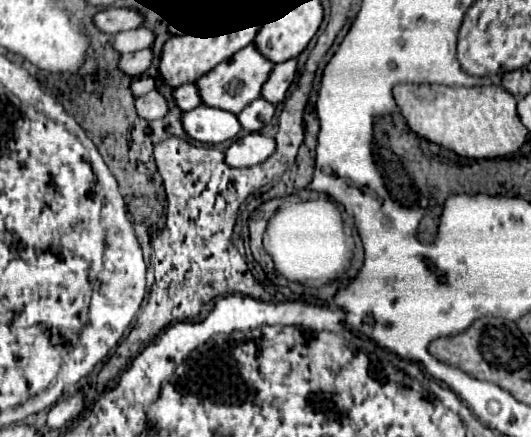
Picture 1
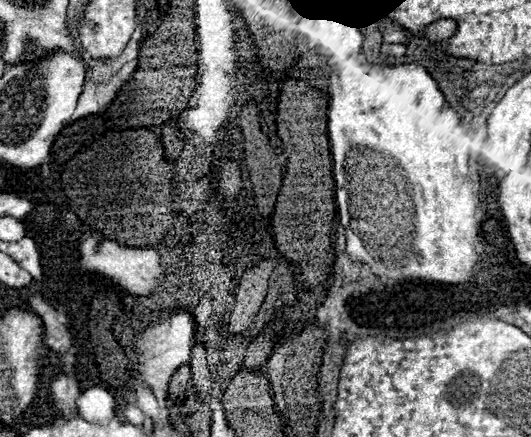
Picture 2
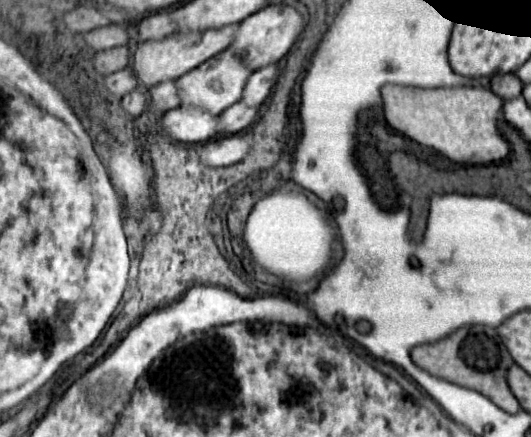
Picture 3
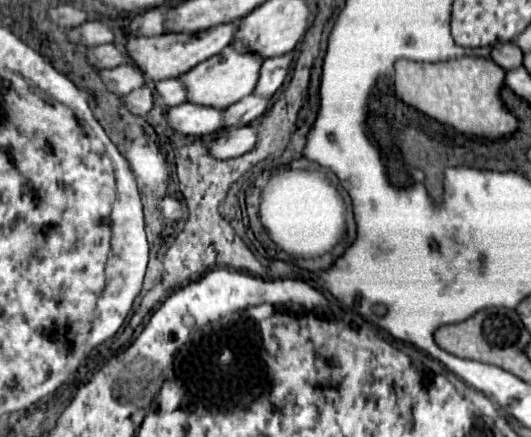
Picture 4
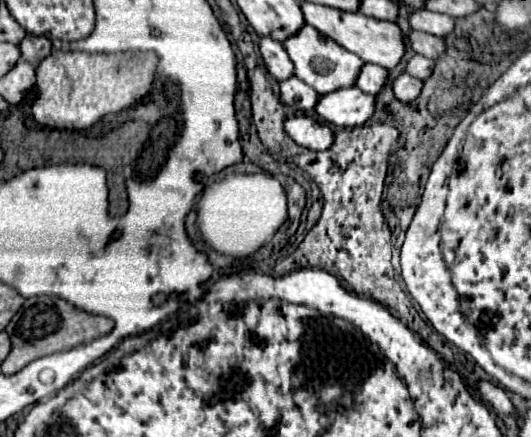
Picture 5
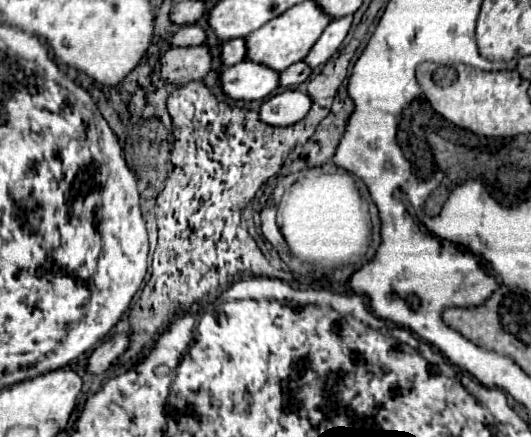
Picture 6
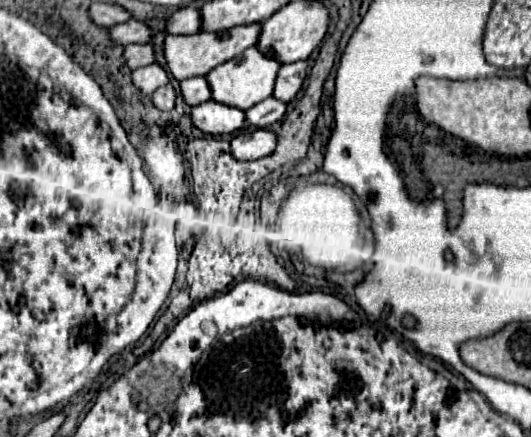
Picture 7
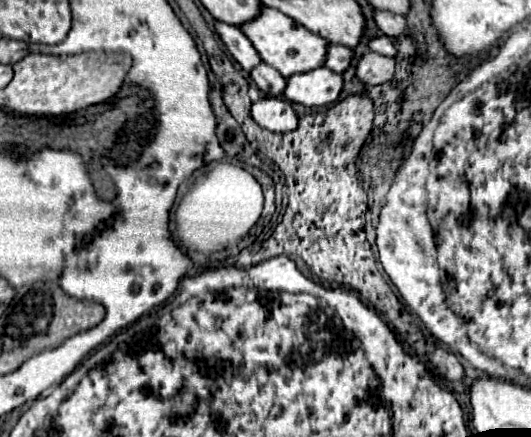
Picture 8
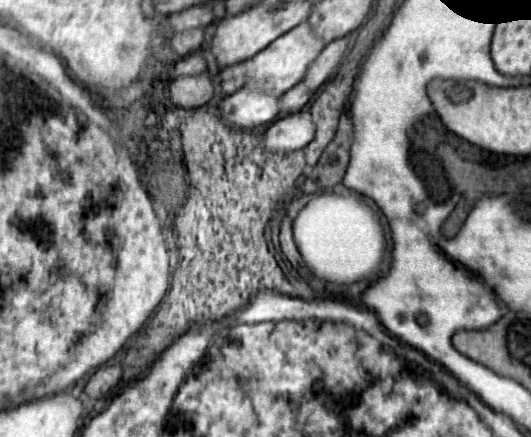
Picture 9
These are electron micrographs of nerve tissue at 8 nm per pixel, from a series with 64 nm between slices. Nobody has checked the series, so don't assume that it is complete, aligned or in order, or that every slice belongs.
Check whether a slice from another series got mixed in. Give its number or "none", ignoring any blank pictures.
2

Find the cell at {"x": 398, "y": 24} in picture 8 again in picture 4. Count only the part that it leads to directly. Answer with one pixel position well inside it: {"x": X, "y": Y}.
{"x": 102, "y": 57}

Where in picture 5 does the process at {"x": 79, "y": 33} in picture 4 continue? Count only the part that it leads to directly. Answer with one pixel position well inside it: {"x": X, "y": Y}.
{"x": 440, "y": 25}

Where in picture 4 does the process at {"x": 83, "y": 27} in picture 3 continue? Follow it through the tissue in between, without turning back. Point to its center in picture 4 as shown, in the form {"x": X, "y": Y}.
{"x": 63, "y": 15}

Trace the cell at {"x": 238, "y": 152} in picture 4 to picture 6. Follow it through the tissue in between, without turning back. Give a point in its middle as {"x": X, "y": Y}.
{"x": 288, "y": 108}

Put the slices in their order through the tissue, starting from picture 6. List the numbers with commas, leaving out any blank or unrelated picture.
6, 9, 8, 1, 5, 3, 7, 4

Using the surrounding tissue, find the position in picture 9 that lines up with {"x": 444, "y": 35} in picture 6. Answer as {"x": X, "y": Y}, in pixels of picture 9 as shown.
{"x": 458, "y": 51}

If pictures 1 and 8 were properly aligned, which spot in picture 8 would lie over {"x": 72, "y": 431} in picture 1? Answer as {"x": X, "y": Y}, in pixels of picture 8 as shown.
{"x": 448, "y": 393}

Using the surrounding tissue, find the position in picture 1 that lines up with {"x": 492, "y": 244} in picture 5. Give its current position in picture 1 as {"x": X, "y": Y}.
{"x": 56, "y": 261}

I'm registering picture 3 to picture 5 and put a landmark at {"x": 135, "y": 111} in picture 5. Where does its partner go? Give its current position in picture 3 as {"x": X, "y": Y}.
{"x": 404, "y": 143}

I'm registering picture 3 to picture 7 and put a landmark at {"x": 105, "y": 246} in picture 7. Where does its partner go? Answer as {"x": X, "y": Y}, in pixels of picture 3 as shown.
{"x": 56, "y": 252}

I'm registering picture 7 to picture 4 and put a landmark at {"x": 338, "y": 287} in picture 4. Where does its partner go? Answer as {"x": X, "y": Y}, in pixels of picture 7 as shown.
{"x": 366, "y": 299}

